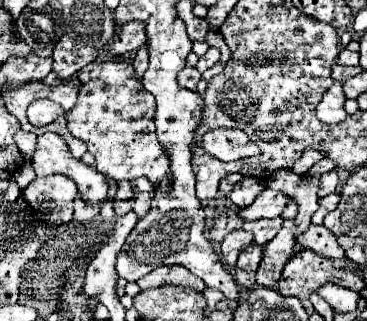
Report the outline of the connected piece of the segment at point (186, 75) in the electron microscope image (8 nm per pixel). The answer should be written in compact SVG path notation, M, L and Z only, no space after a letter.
M185 68L185 70L179 72L179 84L183 88L189 88L189 90L195 90L199 78L201 78L201 74L195 68Z

